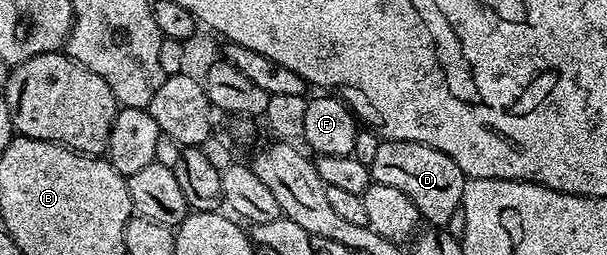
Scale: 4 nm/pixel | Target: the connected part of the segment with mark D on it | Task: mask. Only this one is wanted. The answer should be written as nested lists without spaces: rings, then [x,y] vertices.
[[[379,141],[376,156],[372,159],[370,177],[380,184],[388,184],[388,188],[400,188],[412,204],[416,204],[419,215],[426,218],[431,227],[444,228],[448,220],[452,220],[452,212],[462,209],[464,184],[467,177],[460,168],[456,168],[456,160],[452,160],[444,152],[419,142]]]

